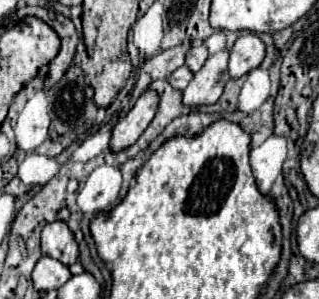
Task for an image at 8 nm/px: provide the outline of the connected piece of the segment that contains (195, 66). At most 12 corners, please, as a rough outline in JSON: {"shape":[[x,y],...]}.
{"shape":[[195,45],[187,53],[187,65],[197,73],[209,57],[207,47]]}

